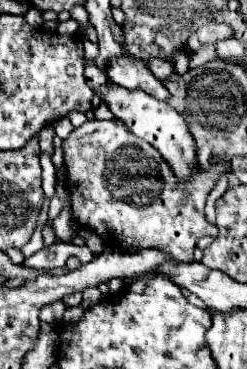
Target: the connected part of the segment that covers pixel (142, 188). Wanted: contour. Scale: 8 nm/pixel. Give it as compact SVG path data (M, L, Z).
M93 120L75 128L67 140L63 140L63 160L67 168L67 184L69 184L69 208L71 218L97 236L101 236L111 246L123 250L141 250L141 248L161 248L177 262L193 262L193 250L201 236L217 236L217 224L211 224L205 218L205 200L211 188L217 182L219 172L223 172L223 164L217 164L211 170L199 170L189 178L189 182L177 180L167 166L167 162L159 156L159 152L131 134L123 122L119 120Z

